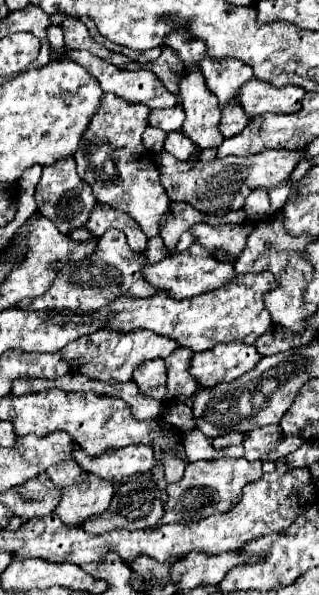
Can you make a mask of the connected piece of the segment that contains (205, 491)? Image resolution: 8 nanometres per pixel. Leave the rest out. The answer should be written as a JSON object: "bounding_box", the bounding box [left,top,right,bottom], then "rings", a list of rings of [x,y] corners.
{"bounding_box":[158,459,264,525],"rings":[[[212,459],[212,461],[194,461],[186,465],[184,477],[178,483],[168,485],[168,503],[164,505],[164,517],[158,525],[166,523],[194,523],[208,515],[230,511],[242,497],[246,483],[258,481],[264,475],[260,461],[246,459]]]}

